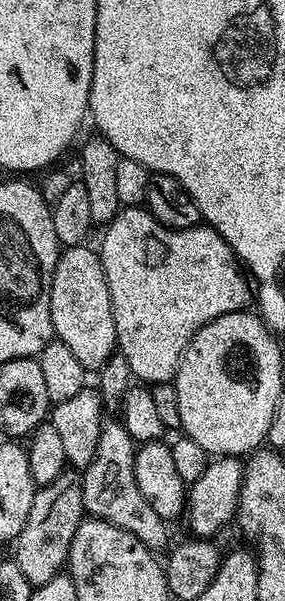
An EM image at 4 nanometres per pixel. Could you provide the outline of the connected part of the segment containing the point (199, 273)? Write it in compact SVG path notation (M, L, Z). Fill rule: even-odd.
M121 206L120 212L106 224L103 231L104 240L101 241L100 247L98 246L98 254L102 261L102 269L106 273L106 285L110 289L110 301L114 309L114 325L116 326L116 346L118 348L118 354L122 357L126 357L126 362L129 363L133 376L135 376L141 384L155 385L157 383L173 382L176 378L176 370L180 364L182 353L190 345L194 333L198 333L198 329L202 329L202 325L206 325L210 321L214 321L226 313L243 311L249 306L249 276L246 274L245 268L242 266L240 260L236 258L236 254L230 249L230 245L226 245L224 238L220 236L216 230L207 225L174 231L171 227L162 225L157 221L143 206Z

